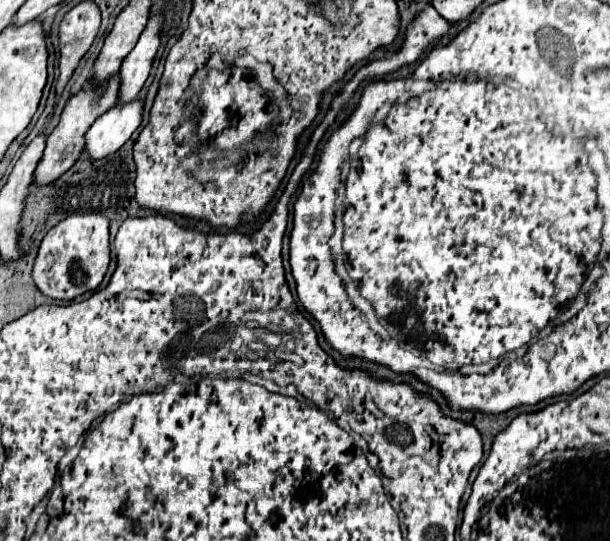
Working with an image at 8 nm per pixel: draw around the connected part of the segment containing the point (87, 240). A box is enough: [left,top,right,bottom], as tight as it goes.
[33,214,109,300]

